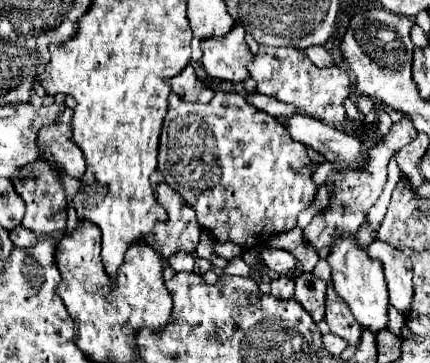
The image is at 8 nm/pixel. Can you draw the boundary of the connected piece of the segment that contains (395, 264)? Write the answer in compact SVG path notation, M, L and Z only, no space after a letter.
M374 240L368 246L368 254L372 258L378 258L384 264L384 274L388 282L388 292L390 292L390 304L402 314L410 314L410 304L414 296L414 286L412 286L412 264L408 256L402 252L396 252L396 248Z

